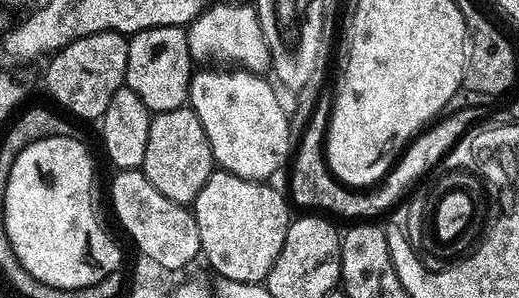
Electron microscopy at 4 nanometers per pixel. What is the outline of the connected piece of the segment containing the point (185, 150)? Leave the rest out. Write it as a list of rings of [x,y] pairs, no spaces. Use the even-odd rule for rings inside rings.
[[[190,106],[157,112],[150,117],[148,142],[141,167],[149,183],[175,204],[194,205],[199,191],[213,171],[210,142],[199,116]]]

